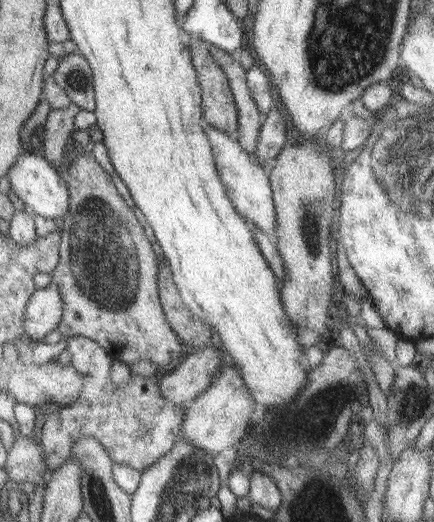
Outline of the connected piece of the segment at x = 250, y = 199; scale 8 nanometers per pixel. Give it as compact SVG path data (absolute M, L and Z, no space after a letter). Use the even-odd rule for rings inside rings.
M204 125L204 135L212 144L212 153L215 155L216 169L225 185L226 195L233 202L234 208L247 222L254 223L266 235L275 237L276 214L273 205L273 192L269 182L269 175L261 165L251 159L250 154L236 139L228 137L212 126Z

